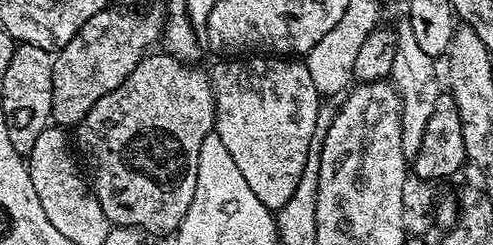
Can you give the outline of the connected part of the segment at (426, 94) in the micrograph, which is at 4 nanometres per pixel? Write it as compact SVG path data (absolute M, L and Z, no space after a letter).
M401 17L395 24L397 44L395 45L395 65L391 82L401 98L401 132L403 133L403 153L406 160L413 160L423 145L423 133L427 133L427 121L435 113L435 101L443 93L443 83L437 80L437 67L434 56L423 53L421 46L415 42L415 33L411 33L408 18Z

